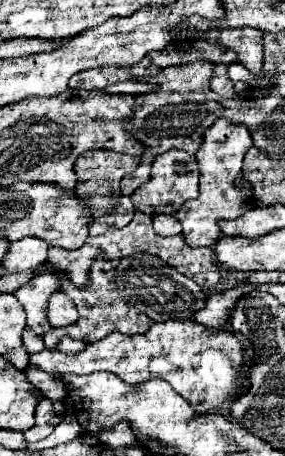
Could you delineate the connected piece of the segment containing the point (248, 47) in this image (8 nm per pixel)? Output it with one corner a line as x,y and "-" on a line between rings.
243,28
243,30
229,30
229,32
207,32
205,40
209,42
221,42
227,48
235,50
239,54
239,62
257,76
263,76
263,44
259,42
263,38
263,32
255,28

